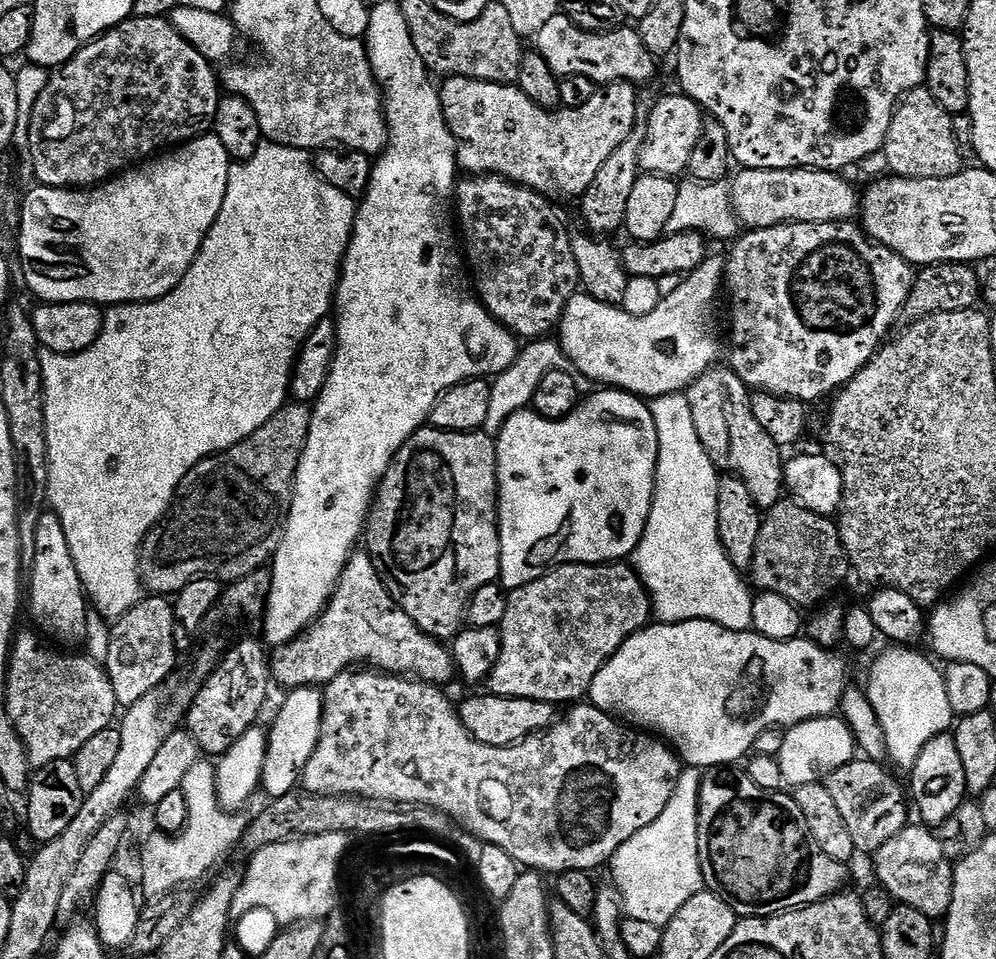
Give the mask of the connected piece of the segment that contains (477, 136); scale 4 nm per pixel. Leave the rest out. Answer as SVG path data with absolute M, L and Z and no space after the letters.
M461 76L447 77L438 91L446 126L456 139L461 173L501 176L549 198L583 197L606 158L630 138L638 119L637 85L623 82L597 87L586 106L559 110L538 106L518 86Z

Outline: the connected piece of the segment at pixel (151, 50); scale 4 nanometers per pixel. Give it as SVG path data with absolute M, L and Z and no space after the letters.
M133 15L124 20L110 31L91 40L74 58L70 58L61 68L55 69L48 77L46 90L42 90L42 98L38 98L38 106L34 106L34 114L30 122L30 146L27 155L32 162L32 176L37 185L45 188L78 188L81 190L99 186L105 180L113 179L117 174L149 159L155 157L161 150L171 149L173 146L187 144L190 140L196 140L199 136L209 135L213 131L218 114L218 106L222 99L222 84L215 72L213 61L207 60L178 30L172 25L171 19L159 16L158 18L142 18Z

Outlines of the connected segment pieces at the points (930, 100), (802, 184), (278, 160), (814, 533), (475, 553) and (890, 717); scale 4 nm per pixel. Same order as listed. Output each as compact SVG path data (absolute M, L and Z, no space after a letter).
M921 86L901 99L896 113L892 115L890 130L882 156L888 159L891 171L906 178L950 178L965 167L966 161L960 157L962 147L955 140L952 116Z
M746 168L737 173L736 181L733 179L730 184L730 199L735 219L740 219L745 229L779 224L838 224L851 221L857 215L858 192L836 172L814 168Z
M271 142L261 143L254 158L233 163L228 170L226 198L214 226L202 242L190 270L170 294L160 300L146 300L142 304L117 304L103 313L98 338L85 352L63 356L57 352L41 351L42 378L44 379L44 413L46 414L46 442L48 443L48 504L66 530L70 554L78 570L91 607L101 618L115 622L129 612L142 599L140 579L140 547L149 530L168 512L178 486L194 466L208 456L216 456L238 442L250 438L258 426L266 426L279 408L290 400L292 367L310 330L318 326L333 311L336 285L340 283L340 265L352 237L358 204L353 197L330 186L316 172L313 157L305 149L291 148Z
M791 498L781 499L780 503L763 513L762 538L758 542L758 550L754 552L754 562L750 573L751 583L760 592L782 594L782 598L790 598L790 602L794 602L801 609L807 610L811 604L823 605L827 601L824 599L847 576L850 576L848 552L840 540L839 527L829 517L814 514Z
M425 426L418 429L412 437L401 446L392 464L380 480L376 489L366 525L366 551L371 556L386 590L396 599L396 607L401 608L422 631L441 642L452 642L466 624L468 604L473 594L482 586L495 584L500 579L500 513L498 497L500 483L496 469L496 442L487 432L444 432L441 428Z
M888 646L877 658L866 685L868 700L874 706L874 714L878 714L878 722L882 722L882 734L886 734L888 760L904 770L911 770L914 762L918 762L918 754L922 754L922 746L926 746L930 738L945 735L954 724L954 713L950 699L947 698L945 673L940 668L936 669L922 653L916 651L920 650L908 646Z

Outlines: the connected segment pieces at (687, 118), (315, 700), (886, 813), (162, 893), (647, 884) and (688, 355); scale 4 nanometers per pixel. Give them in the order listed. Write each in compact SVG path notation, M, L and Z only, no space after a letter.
M675 95L662 97L653 106L652 116L647 117L648 133L640 151L641 173L673 178L683 177L687 173L690 154L694 154L694 146L698 146L698 138L702 138L706 113L698 102L688 96Z
M319 687L294 688L280 704L276 712L276 721L267 729L268 749L266 762L262 766L260 788L268 795L269 801L282 798L286 794L297 791L301 783L306 762L310 762L310 754L318 746L318 738L322 734L322 714L324 713L324 693Z
M857 758L846 766L840 767L834 774L827 777L824 783L827 790L833 795L850 836L859 853L868 851L874 854L878 849L892 841L894 837L905 829L908 820L910 804L907 793L904 792L897 780L890 776L879 761L867 758Z
M208 760L196 763L183 779L181 792L190 809L187 826L177 836L153 831L140 854L140 892L146 900L155 902L175 893L186 884L194 884L206 877L237 844L243 841L250 823L243 813L228 813L217 798L216 767Z
M685 767L670 802L666 802L666 810L646 830L638 830L630 842L622 842L612 855L611 883L620 894L622 912L627 919L666 925L704 888L698 854L701 779L701 769Z
M716 254L709 255L699 267L681 279L674 294L663 297L660 304L654 306L652 313L645 316L632 316L623 307L598 302L587 294L572 296L558 325L558 343L568 355L569 365L581 377L584 375L597 380L600 383L597 385L611 386L641 398L683 393L717 363L716 355L720 348L716 345L716 328L712 323L716 320L716 295L719 292L721 295L724 283L724 266L725 261L721 257L719 260Z

